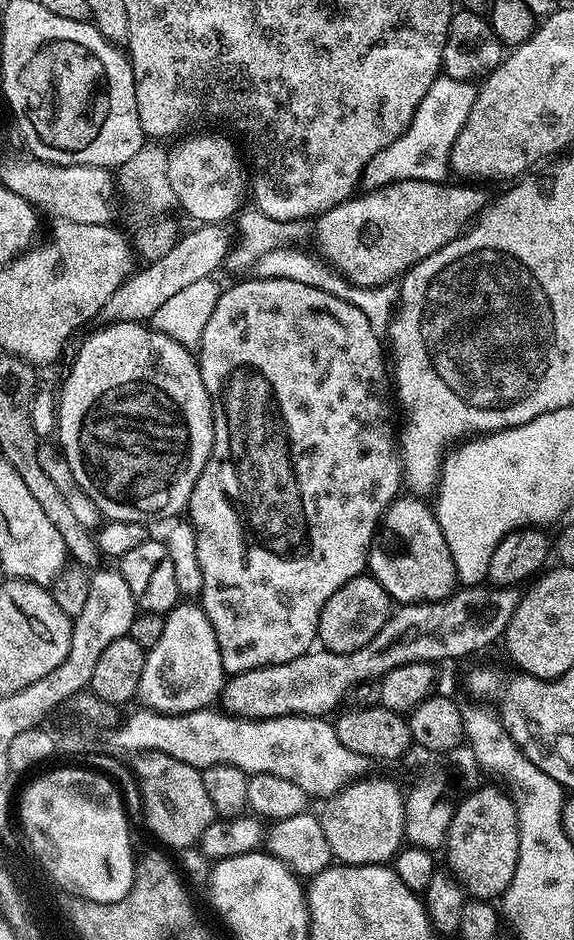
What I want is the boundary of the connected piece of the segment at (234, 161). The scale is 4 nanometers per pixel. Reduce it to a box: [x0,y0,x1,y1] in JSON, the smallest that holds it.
[168,140,246,224]

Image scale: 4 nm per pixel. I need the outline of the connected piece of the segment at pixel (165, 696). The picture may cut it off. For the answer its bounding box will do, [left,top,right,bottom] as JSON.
[138,602,226,716]

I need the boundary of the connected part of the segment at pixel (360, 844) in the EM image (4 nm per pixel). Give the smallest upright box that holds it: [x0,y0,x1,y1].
[318,774,405,864]

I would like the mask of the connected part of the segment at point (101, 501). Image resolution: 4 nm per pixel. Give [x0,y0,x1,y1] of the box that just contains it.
[56,320,214,526]

